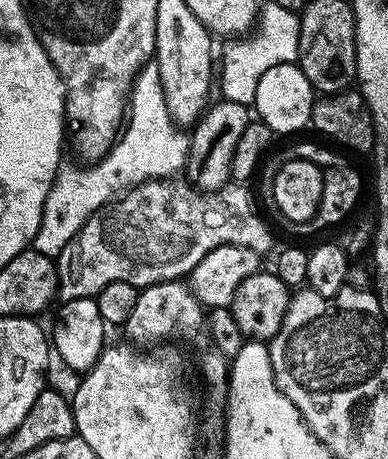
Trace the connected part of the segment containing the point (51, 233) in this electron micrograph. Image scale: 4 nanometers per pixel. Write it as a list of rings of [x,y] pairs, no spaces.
[[[148,65],[135,78],[129,96],[129,118],[119,138],[111,146],[110,153],[98,163],[84,166],[84,171],[67,165],[57,169],[49,197],[45,197],[41,225],[35,234],[34,250],[52,257],[64,254],[92,213],[108,206],[120,193],[138,184],[182,172],[187,166],[188,154],[188,132],[176,127],[169,117],[157,69],[154,65]]]

